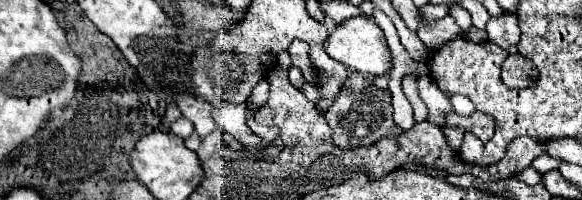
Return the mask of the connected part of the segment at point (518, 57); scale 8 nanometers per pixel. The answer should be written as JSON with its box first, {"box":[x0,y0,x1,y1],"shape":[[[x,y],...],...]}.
{"box":[501,54,538,88],"shape":[[[512,54],[502,64],[501,78],[510,88],[526,88],[532,78],[538,78],[538,68],[522,54]]]}

